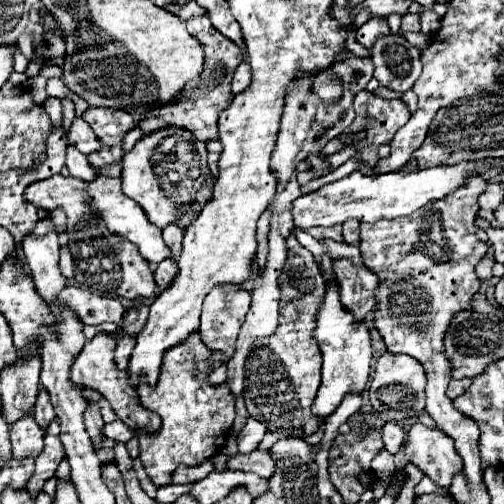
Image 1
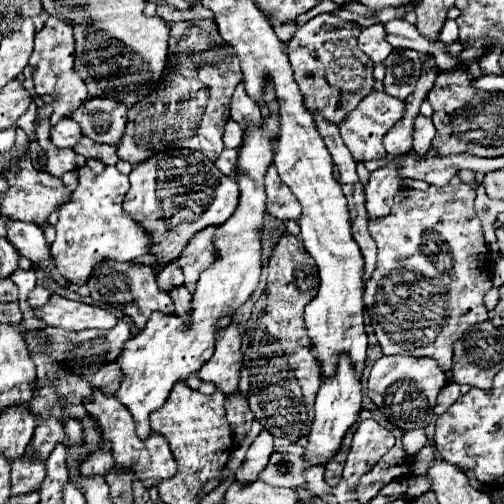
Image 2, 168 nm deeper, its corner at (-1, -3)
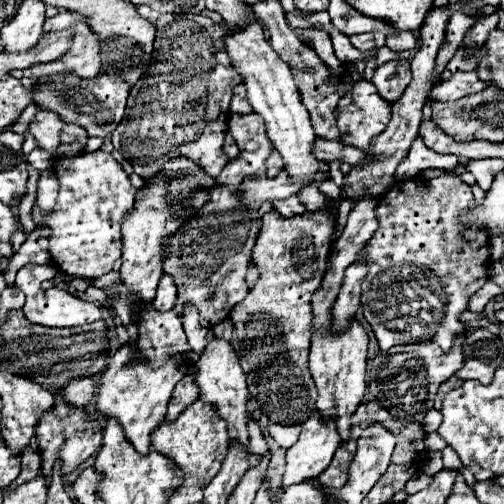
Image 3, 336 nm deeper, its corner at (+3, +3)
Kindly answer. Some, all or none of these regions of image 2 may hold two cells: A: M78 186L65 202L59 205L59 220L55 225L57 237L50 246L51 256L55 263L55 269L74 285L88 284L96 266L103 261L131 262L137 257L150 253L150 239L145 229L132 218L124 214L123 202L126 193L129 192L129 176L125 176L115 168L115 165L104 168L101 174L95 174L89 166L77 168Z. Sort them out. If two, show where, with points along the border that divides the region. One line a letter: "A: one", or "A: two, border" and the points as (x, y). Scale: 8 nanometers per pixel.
A: one

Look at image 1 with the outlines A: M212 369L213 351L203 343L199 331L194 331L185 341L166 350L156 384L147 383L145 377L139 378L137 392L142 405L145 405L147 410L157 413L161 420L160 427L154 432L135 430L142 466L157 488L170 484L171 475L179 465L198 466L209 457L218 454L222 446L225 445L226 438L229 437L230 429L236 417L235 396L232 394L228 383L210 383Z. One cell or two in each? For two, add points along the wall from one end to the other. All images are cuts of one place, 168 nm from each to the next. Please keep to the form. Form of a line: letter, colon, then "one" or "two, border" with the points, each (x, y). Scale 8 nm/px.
A: one

